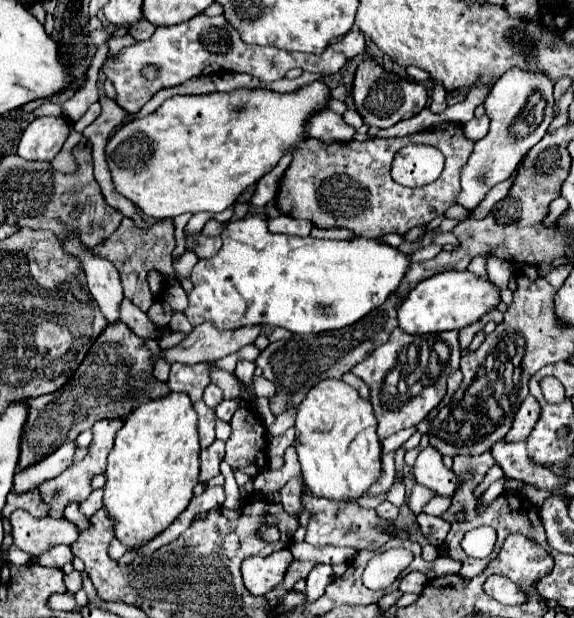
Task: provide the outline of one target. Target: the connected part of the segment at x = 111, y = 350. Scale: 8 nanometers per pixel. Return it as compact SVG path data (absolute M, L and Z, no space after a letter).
M123 322L107 324L77 372L61 390L39 398L21 400L21 404L27 408L27 420L21 436L19 468L27 468L53 454L61 444L73 442L79 432L89 430L101 418L129 416L137 406L167 394L167 382L153 376L151 352L147 350L145 342L137 334L129 332L127 324Z

